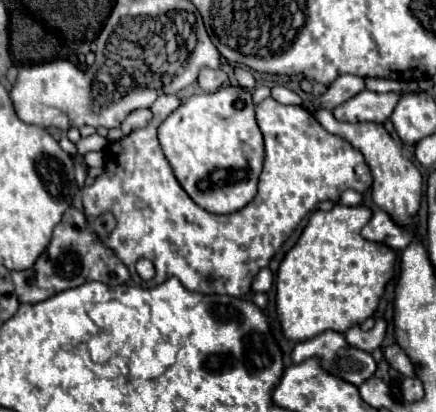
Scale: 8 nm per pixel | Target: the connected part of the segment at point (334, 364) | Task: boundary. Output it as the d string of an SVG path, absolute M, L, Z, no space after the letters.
M334 330L322 332L310 340L298 342L296 348L292 350L294 364L308 360L312 356L318 356L322 360L322 366L328 374L334 374L356 386L364 384L378 370L378 364L370 352L350 346L346 342L346 336Z

